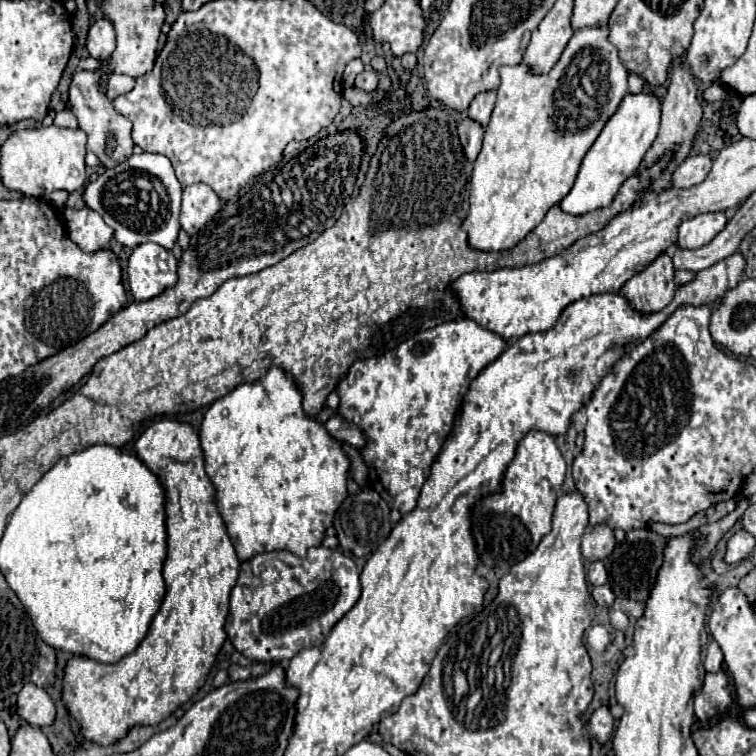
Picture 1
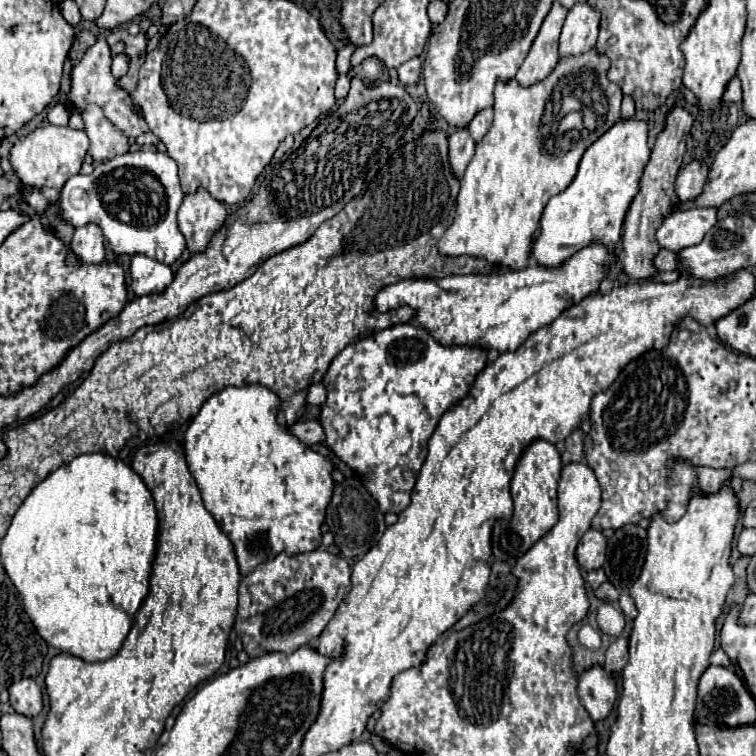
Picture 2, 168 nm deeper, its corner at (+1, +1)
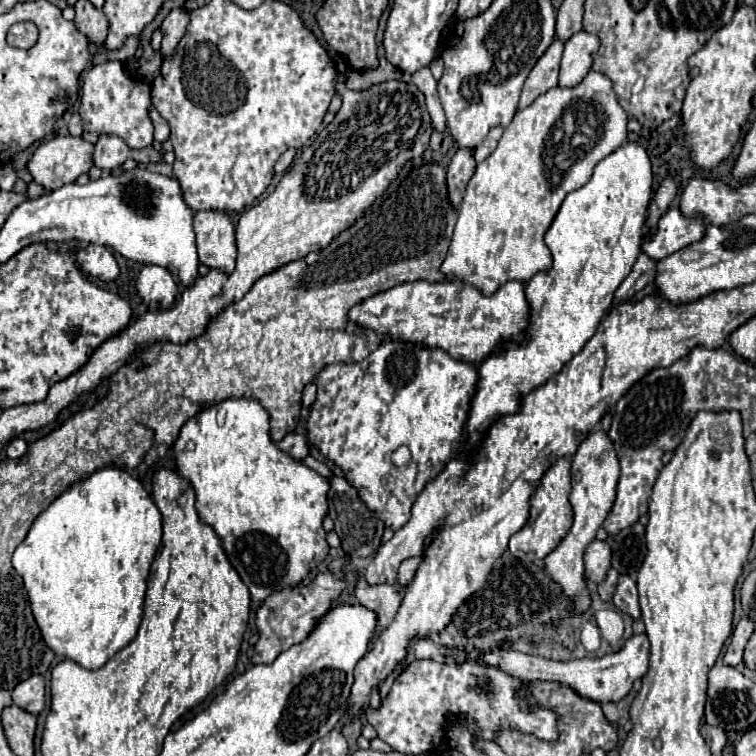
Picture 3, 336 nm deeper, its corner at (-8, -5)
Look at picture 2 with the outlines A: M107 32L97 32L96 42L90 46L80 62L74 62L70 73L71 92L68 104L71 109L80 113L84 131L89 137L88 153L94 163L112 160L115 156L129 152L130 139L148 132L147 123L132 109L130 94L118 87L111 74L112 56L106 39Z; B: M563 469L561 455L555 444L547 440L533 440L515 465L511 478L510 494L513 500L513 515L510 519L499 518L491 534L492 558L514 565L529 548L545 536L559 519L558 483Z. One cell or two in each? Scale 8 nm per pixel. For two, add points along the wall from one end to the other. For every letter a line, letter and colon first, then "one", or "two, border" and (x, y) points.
A: two, border (80, 113), (91, 102), (95, 103), (103, 114), (129, 139)
B: one

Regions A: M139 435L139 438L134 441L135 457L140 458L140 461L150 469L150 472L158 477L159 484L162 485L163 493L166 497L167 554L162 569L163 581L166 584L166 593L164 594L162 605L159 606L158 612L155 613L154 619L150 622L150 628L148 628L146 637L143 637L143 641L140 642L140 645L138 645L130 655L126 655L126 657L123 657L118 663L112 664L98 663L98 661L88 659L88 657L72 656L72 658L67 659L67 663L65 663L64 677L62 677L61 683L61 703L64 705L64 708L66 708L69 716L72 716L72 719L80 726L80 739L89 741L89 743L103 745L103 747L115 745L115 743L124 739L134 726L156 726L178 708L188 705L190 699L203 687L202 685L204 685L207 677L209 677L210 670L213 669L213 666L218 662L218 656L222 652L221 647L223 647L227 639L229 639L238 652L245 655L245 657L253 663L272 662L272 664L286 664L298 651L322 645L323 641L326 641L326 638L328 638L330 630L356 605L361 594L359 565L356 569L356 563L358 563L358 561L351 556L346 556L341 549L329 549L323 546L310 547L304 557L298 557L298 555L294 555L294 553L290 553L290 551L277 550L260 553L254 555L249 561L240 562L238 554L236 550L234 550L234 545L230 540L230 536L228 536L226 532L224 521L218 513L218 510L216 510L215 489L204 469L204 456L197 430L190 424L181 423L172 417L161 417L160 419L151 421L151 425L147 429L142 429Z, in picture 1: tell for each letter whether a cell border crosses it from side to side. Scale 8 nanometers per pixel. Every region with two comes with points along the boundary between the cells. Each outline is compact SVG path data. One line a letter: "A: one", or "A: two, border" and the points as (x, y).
A: two, border (241, 562), (235, 584), (231, 588), (229, 610), (224, 623), (227, 638)

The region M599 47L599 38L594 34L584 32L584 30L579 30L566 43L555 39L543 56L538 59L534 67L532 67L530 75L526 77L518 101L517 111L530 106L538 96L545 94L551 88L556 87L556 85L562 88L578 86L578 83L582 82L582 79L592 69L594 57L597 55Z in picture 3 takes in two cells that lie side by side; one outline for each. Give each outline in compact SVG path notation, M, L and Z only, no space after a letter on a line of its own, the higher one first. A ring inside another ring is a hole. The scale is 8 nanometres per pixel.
M579 30L571 36L563 49L557 86L562 88L578 86L592 69L599 47L599 38L584 30Z
M555 39L532 67L530 75L524 81L517 111L530 106L538 96L556 87L564 46L565 43Z

